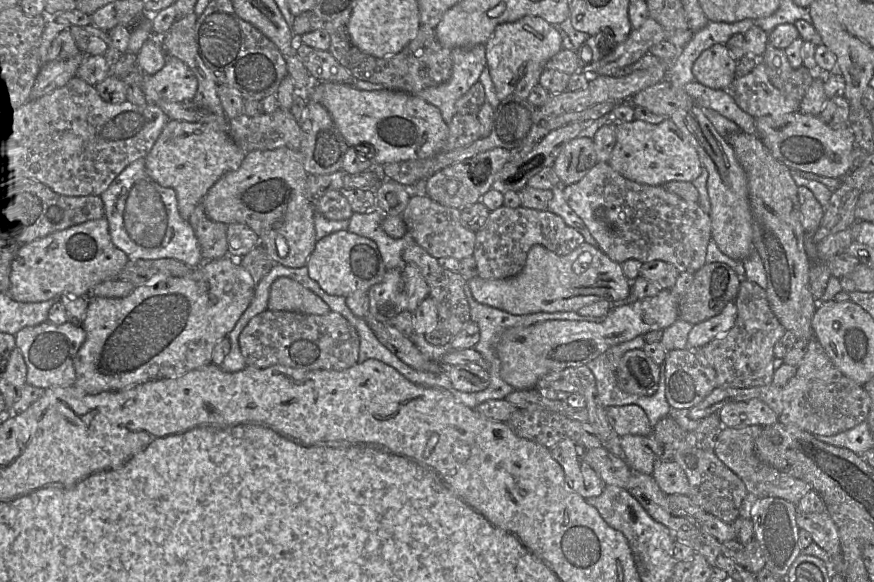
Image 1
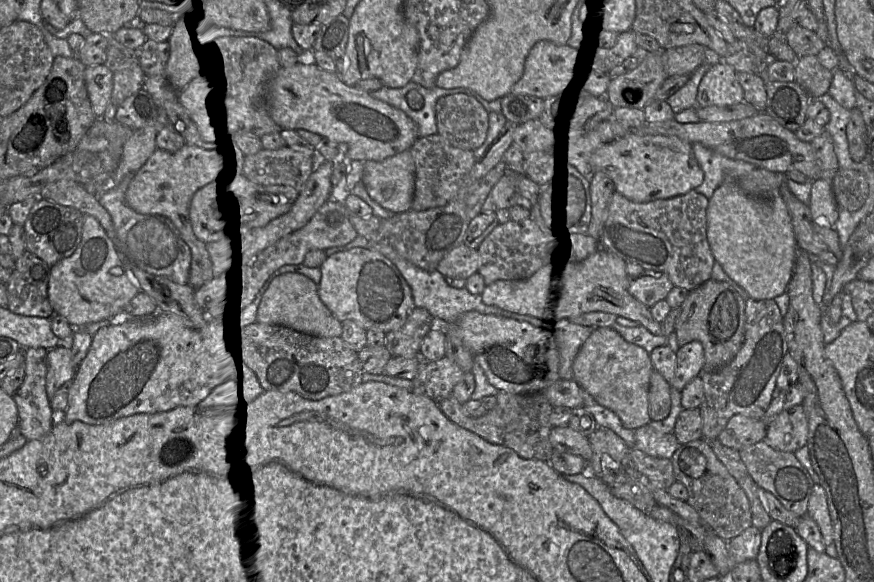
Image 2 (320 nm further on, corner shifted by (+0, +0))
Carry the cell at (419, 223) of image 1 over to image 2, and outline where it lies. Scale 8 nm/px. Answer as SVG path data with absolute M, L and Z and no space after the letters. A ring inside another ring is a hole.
M464 243L451 250L437 265L437 270L443 276L462 279L478 272L478 268L478 251Z

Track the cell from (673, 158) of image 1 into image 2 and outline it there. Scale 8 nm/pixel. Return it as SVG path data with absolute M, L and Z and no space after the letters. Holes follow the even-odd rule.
M630 133L598 147L591 155L590 168L591 173L605 173L613 181L615 191L639 203L686 194L701 185L704 179L692 144L676 136Z

